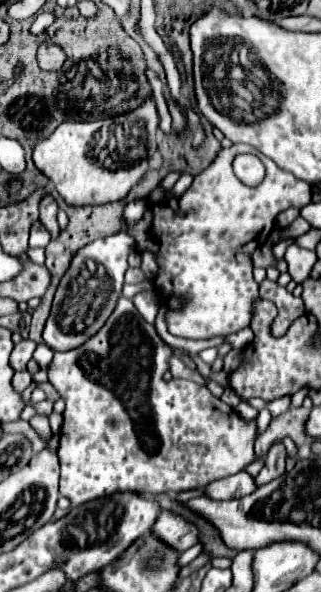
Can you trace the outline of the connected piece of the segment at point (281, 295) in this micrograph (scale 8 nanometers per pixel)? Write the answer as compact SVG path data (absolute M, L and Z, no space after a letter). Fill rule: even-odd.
M264 279L260 283L260 299L268 299L278 307L278 317L272 325L272 335L280 337L286 333L286 329L290 327L290 323L300 317L304 311L304 301L300 297L294 297L290 291L286 291L284 287L280 287L278 283L272 283L268 279Z

